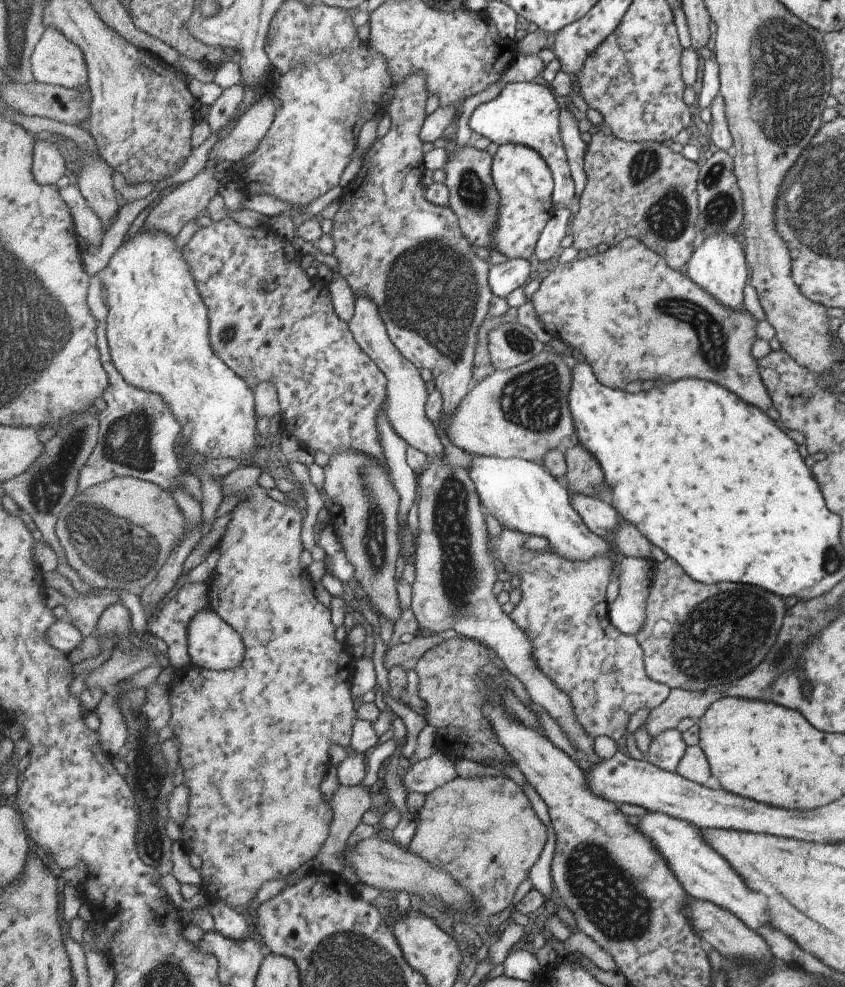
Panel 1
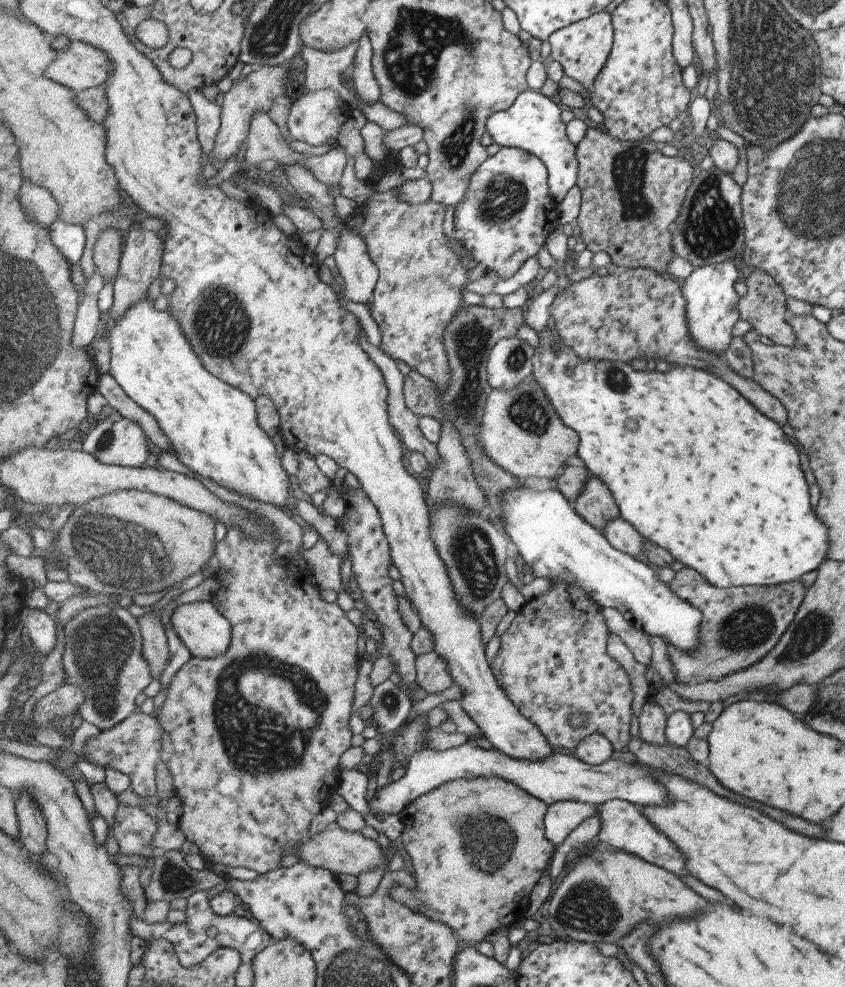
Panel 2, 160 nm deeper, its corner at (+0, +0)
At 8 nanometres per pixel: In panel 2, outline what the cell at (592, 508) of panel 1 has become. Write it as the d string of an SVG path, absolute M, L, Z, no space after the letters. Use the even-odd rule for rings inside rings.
M620 517L609 520L609 522L605 522L605 526L600 529L600 532L620 552L641 559L644 541L629 522Z

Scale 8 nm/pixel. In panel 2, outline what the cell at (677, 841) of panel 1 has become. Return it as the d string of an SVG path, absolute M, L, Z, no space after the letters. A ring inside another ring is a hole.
M607 800L603 804L597 806L597 812L595 812L597 820L599 820L599 840L609 844L611 848L617 848L617 850L625 850L625 852L631 852L635 856L641 856L643 860L655 864L655 866L661 866L673 874L685 874L685 868L683 868L683 856L679 854L679 850L667 840L663 838L643 816L641 812L629 804L629 802L623 802L623 800Z

